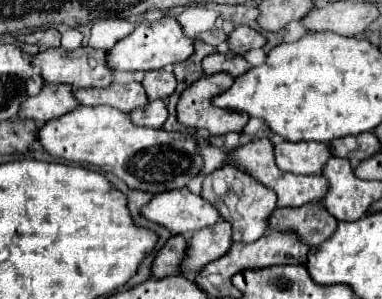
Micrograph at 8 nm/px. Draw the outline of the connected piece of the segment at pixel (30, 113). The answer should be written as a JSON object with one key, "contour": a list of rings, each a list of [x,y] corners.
{"contour":[[[44,85],[44,89],[36,97],[28,97],[28,101],[24,101],[24,105],[20,107],[20,117],[42,125],[50,119],[66,115],[76,107],[78,101],[74,99],[68,85]]]}

